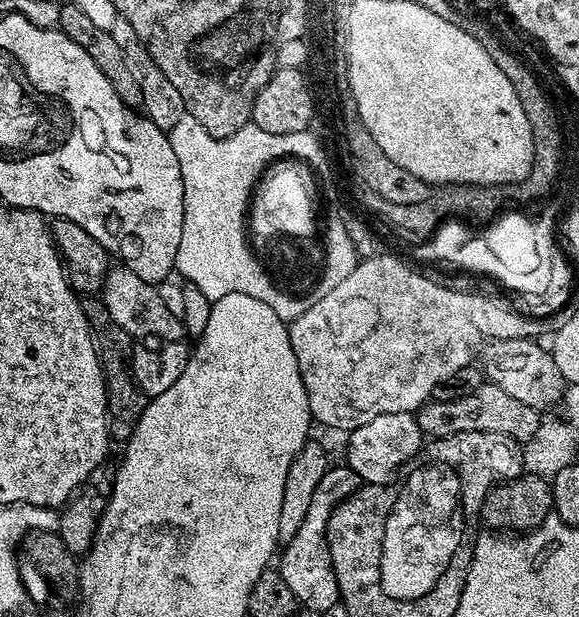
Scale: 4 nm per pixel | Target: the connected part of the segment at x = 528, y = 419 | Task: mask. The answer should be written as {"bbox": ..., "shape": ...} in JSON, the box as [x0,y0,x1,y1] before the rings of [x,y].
{"bbox":[415,383,543,439],"shape":[[[492,383],[482,384],[477,395],[466,398],[465,401],[453,402],[453,405],[438,405],[430,408],[424,404],[416,410],[415,416],[422,434],[429,439],[450,437],[456,433],[466,433],[467,431],[481,431],[483,419],[491,419],[491,427],[497,427],[497,433],[508,437],[525,435],[531,429],[539,428],[543,422],[538,410],[527,406],[526,403],[519,402],[514,396],[507,395],[507,392]]]}

